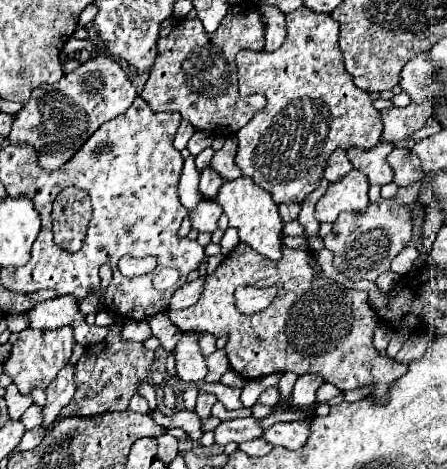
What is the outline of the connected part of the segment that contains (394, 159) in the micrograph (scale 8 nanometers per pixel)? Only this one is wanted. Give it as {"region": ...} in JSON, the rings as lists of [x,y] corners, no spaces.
{"region":[[[394,147],[388,155],[388,163],[394,169],[394,183],[398,187],[412,185],[414,181],[426,181],[424,173],[420,173],[420,159],[410,153],[410,149]]]}

